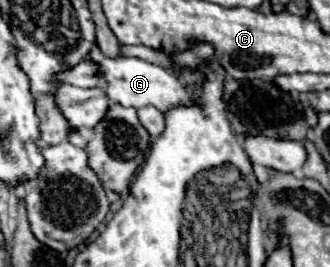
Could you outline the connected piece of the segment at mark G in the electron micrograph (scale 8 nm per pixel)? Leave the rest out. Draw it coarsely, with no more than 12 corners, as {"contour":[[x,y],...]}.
{"contour":[[98,59],[106,95],[124,107],[168,111],[192,95],[164,67]]}

